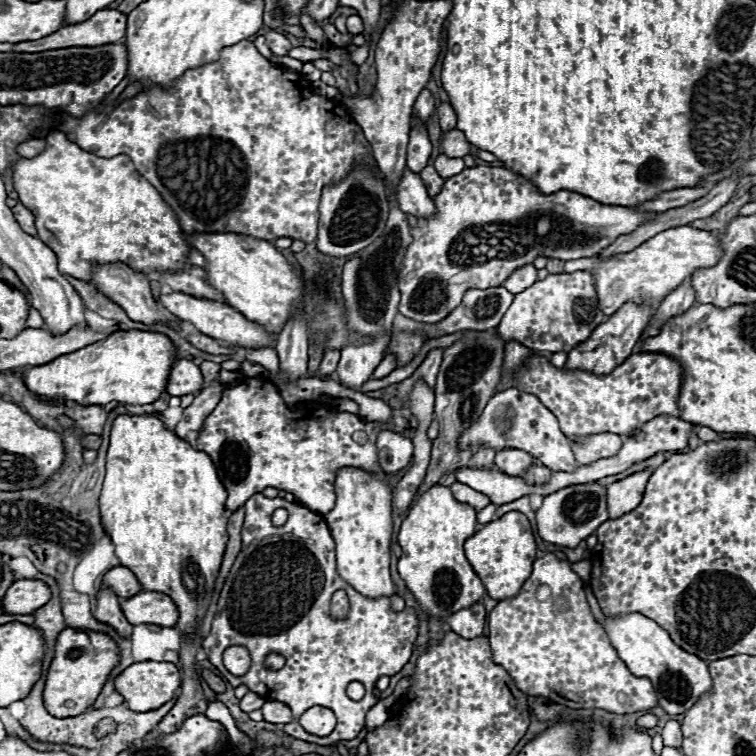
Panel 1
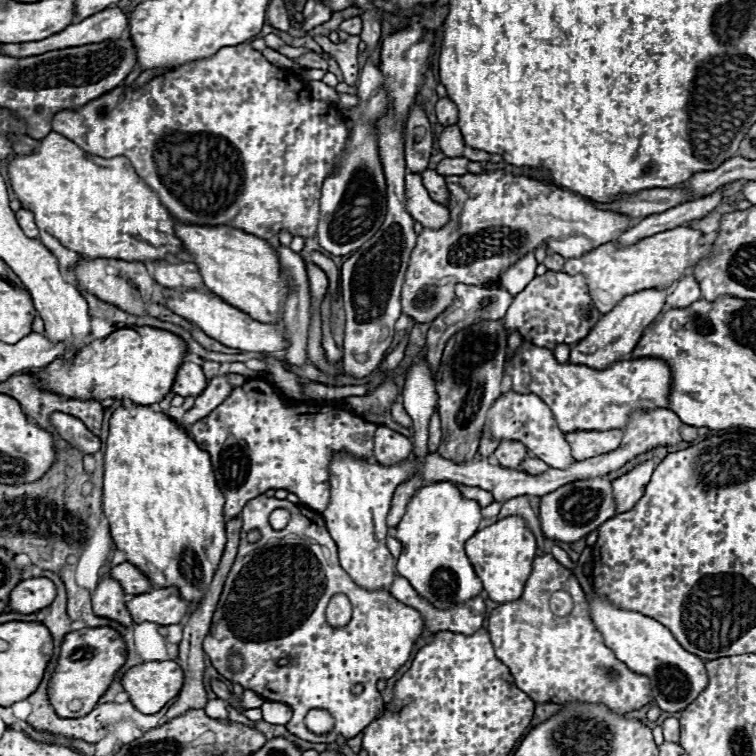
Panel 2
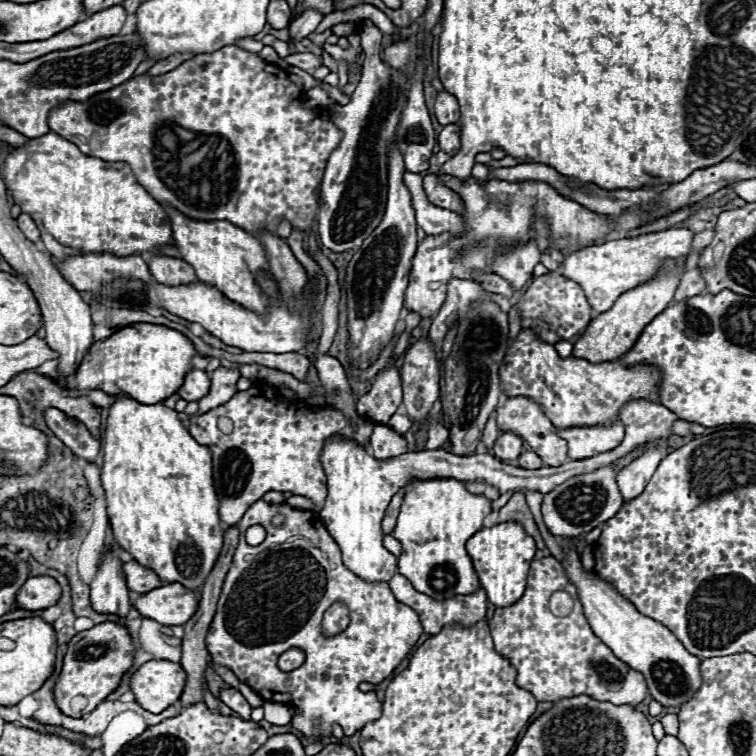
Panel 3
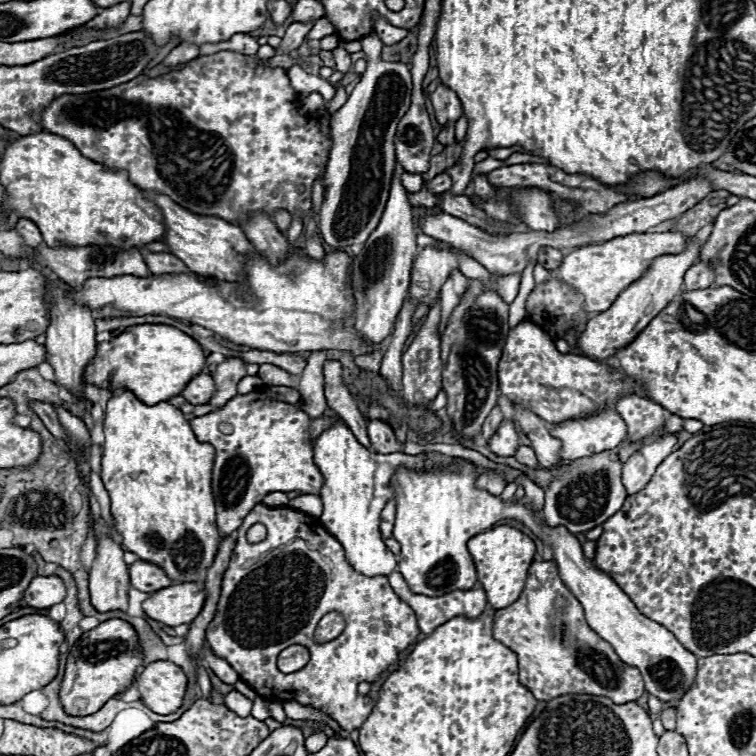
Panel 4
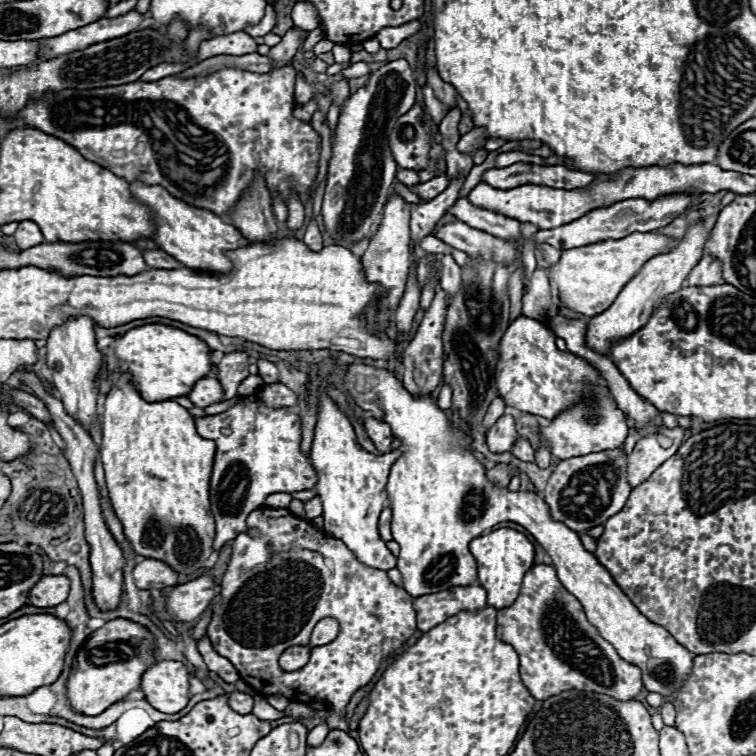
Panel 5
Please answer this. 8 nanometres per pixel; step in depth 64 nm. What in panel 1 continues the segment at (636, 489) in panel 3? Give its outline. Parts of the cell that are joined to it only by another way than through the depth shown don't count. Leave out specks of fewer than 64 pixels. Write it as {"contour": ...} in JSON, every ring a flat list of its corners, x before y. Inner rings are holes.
{"contour":[[642,470,632,476,626,476,624,480,614,482,606,488,608,490,608,512,610,512,612,520,620,518,622,514,632,512,640,504,642,492,644,492,644,486,646,486,650,474,652,474,650,470]]}

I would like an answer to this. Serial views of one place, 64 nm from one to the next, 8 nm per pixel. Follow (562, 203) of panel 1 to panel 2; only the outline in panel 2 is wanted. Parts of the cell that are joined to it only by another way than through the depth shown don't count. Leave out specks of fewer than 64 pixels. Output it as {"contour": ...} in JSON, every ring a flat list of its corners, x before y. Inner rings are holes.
{"contour":[[484,172,484,174,464,174,464,176,446,176,446,186,448,186,448,192,450,192,450,204,448,204,448,210,450,210,450,216,452,220,440,228,440,230,422,230,418,234,418,244,416,248,412,250,412,256,410,256,410,262,408,262,408,272,406,272,406,282,404,282,404,288,402,288,402,312,406,316,412,316,416,322,432,322,436,316,440,316,454,300,454,286,458,282,462,284,476,284,476,286,486,286,488,282,500,278,500,272,504,268,508,268,510,264,514,264,520,256,524,256,526,252,532,252,536,250,540,244,546,244,550,248,550,252,556,252,564,258,578,258,582,256,584,252,590,252,610,240,614,240,614,236,622,230,628,230,632,226,632,218,626,216,626,214,618,214,618,212,610,212,610,210,598,210,594,208,590,202,586,202,584,198,576,196,574,192,570,190,562,190,558,186,550,186,550,184,544,184,540,180,532,180,532,178,526,178,526,176,512,176,512,174,506,174,506,172]]}

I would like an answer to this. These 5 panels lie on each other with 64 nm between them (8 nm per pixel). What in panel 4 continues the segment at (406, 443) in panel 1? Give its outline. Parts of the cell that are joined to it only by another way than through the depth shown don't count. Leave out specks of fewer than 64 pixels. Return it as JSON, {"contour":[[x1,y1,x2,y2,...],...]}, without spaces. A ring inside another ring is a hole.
{"contour":[[368,420,368,436,372,442,372,448,378,454,392,454,396,450,400,450,400,442,394,436,394,430,390,424,386,422,376,422,376,420]]}

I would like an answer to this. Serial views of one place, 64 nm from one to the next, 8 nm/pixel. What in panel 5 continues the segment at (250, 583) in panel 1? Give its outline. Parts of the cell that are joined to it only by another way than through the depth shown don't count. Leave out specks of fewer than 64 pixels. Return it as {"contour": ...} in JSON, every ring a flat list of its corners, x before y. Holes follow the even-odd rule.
{"contour":[[262,506,248,516,246,526,256,528,258,536,250,536,248,532,242,532,232,540,232,558,226,570,230,574,224,574,222,578,222,602,220,604,216,602,212,622,208,626,208,636,214,650,220,656,228,658,240,672,242,680,250,684,258,694,264,696,284,694,286,698,304,704,320,698,328,702,330,710,344,712,352,696,372,680,380,664,414,634,416,612,412,608,412,596,404,588,396,586,386,576,384,570,372,570,364,566,353,552,344,546,344,542,324,532,318,532,312,522,296,518,288,508],[274,550,292,550,292,552,272,554],[312,550,316,550,318,554],[268,554,272,554,270,560],[324,560,328,562,328,566,334,566,335,573,332,574,332,570,324,564],[322,618,338,620,340,638,332,640,326,646,312,646,310,664,306,664,302,670,284,672,278,666,280,654,288,646,310,646,312,628]]}

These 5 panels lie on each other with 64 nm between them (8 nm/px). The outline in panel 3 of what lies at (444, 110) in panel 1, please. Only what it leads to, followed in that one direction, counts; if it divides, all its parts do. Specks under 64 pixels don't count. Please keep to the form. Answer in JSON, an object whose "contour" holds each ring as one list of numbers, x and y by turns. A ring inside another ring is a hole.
{"contour":[[446,90,436,94,434,100,434,114,438,118,440,124,456,124,460,120,460,106,456,102,456,98,452,94,448,94]]}

